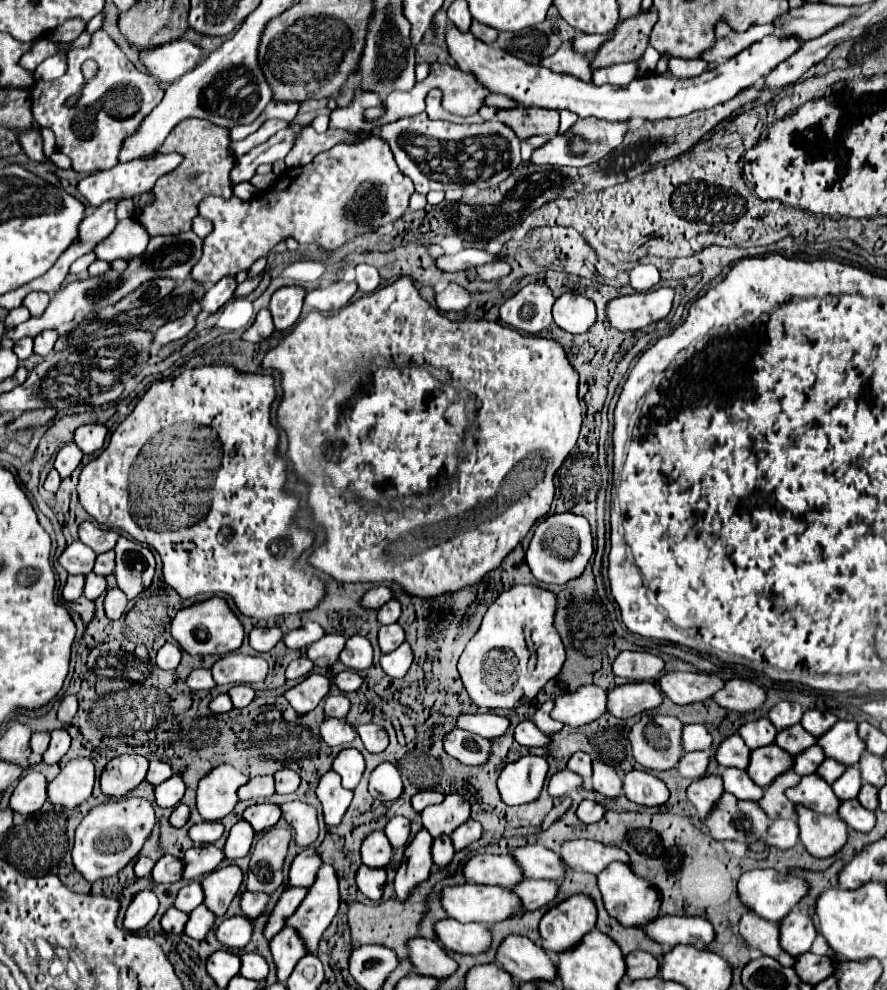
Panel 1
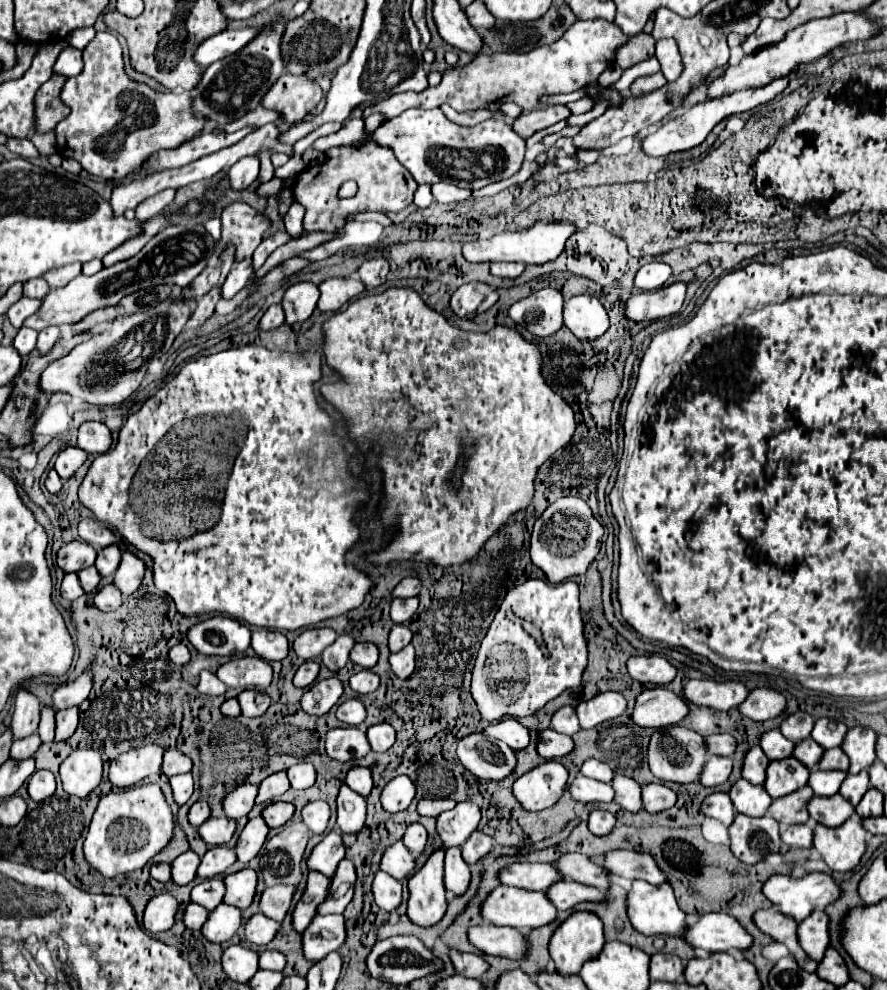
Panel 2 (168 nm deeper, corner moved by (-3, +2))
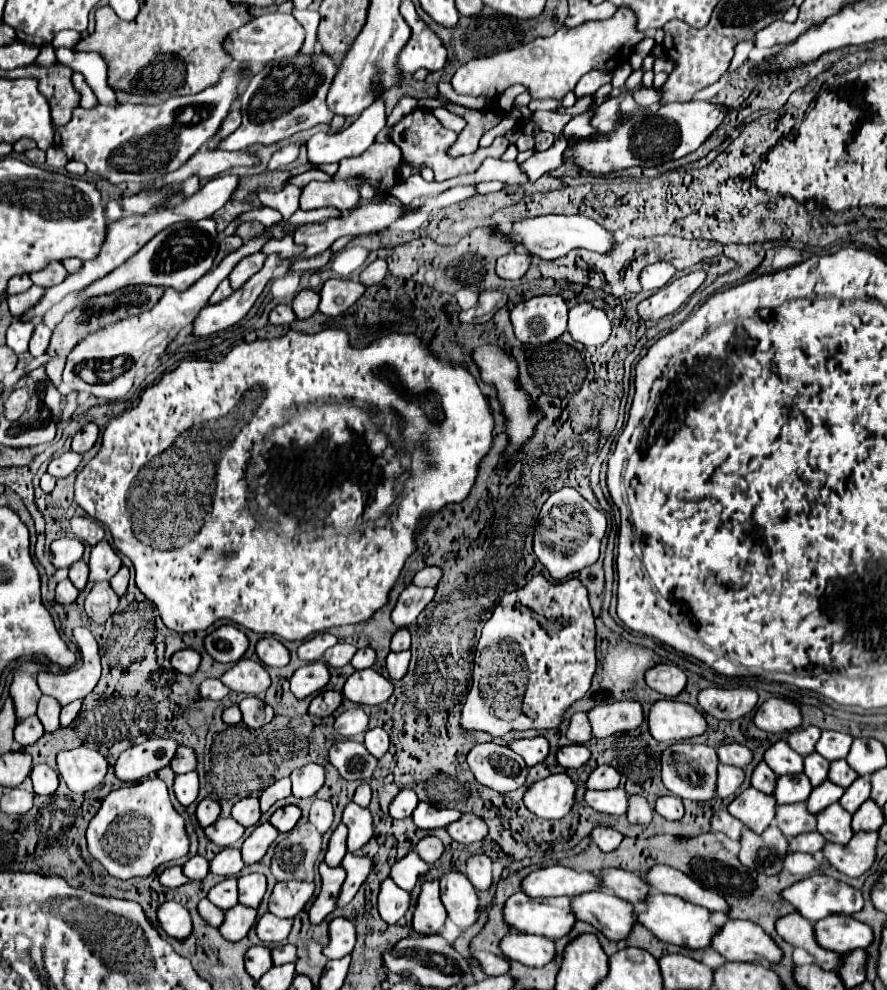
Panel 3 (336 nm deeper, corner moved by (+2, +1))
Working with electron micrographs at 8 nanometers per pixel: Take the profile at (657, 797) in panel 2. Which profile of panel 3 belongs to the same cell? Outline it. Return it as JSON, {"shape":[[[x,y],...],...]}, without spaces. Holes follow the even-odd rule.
{"shape":[[[663,795],[655,801],[655,813],[659,813],[665,819],[681,819],[683,817],[683,803],[675,795]]]}

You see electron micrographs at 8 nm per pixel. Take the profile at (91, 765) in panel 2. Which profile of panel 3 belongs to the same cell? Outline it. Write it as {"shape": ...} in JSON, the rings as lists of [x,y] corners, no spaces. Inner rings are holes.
{"shape":[[[77,747],[69,751],[61,751],[57,755],[57,767],[73,793],[87,793],[101,785],[107,773],[107,761],[89,747]]]}

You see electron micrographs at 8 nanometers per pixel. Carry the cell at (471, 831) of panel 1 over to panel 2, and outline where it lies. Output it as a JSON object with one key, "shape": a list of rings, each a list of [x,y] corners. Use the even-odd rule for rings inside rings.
{"shape":[[[476,830],[466,840],[466,844],[462,846],[462,856],[464,856],[466,864],[472,866],[472,864],[480,862],[484,856],[488,856],[492,852],[492,848],[494,848],[494,840],[490,836],[486,836],[486,834],[482,834],[482,832]]]}

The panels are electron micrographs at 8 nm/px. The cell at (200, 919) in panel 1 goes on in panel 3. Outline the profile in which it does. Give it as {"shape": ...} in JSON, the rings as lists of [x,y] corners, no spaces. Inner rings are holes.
{"shape":[[[235,905],[225,911],[225,919],[219,925],[219,933],[227,941],[241,941],[247,935],[247,931],[253,927],[255,919],[257,919],[255,909],[245,905]]]}

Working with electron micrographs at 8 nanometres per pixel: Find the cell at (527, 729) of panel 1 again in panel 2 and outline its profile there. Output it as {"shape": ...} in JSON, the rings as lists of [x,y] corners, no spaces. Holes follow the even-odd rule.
{"shape":[[[544,730],[538,742],[538,754],[546,760],[558,760],[574,750],[574,740],[556,730]]]}

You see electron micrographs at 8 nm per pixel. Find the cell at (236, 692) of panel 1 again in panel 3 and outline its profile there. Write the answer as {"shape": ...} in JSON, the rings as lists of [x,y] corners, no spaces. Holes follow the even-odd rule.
{"shape":[[[245,697],[241,703],[239,703],[239,709],[243,713],[243,723],[251,729],[259,729],[263,727],[265,723],[269,723],[273,719],[273,709],[263,703],[261,699],[257,697]]]}

